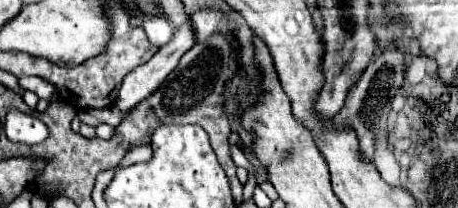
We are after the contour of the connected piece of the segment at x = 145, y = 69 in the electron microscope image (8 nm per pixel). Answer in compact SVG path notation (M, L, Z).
M186 23L186 27L178 27L170 43L162 45L160 51L150 61L142 63L140 67L136 67L126 75L116 105L122 111L128 111L134 105L138 105L142 99L152 95L160 87L160 83L176 69L180 57L194 47L194 43L196 39L192 23Z

